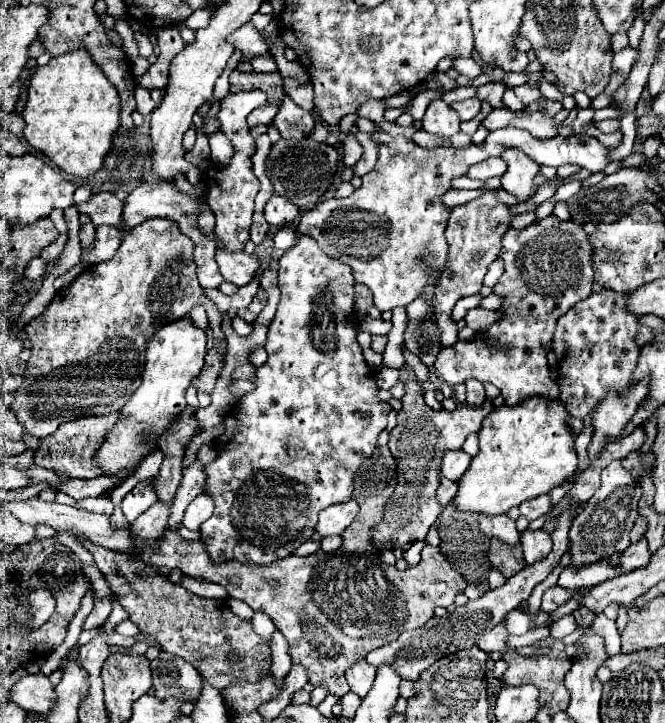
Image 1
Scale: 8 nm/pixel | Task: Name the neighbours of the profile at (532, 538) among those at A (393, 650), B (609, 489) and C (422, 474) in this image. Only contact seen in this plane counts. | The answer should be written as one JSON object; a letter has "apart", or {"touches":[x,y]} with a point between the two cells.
{"A":{"touches":[547,553]},"B":"apart","C":"apart"}

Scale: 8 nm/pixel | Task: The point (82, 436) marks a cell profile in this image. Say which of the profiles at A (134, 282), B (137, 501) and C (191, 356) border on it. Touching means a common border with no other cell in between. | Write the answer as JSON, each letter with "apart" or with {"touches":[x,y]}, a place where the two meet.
{"A":{"touches":[76,418]},"B":"apart","C":{"touches":[103,441]}}

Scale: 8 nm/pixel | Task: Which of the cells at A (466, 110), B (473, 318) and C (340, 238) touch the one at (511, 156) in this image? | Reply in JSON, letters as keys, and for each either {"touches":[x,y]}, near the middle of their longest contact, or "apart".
{"A":"apart","B":"apart","C":{"touches":[523,152]}}

